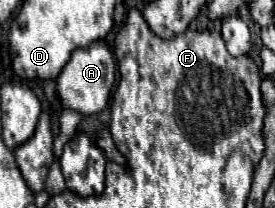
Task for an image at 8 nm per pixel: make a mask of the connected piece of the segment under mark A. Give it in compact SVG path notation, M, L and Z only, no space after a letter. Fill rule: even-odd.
M106 40L92 42L88 48L72 52L72 58L58 76L58 96L64 108L78 110L80 114L98 114L108 104L112 84L116 82L116 58Z

